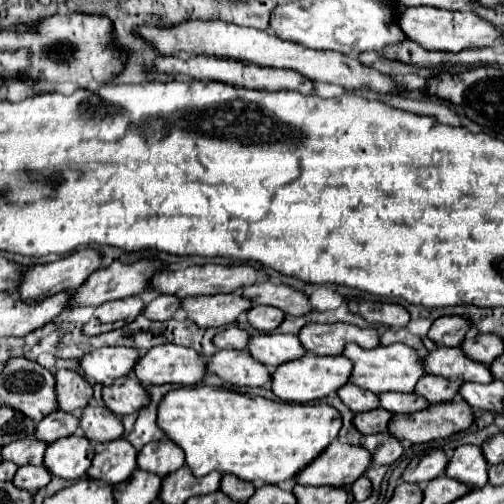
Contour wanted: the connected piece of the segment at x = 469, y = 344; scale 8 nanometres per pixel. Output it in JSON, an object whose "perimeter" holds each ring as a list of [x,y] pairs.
{"perimeter":[[[477,334],[469,340],[463,340],[461,352],[481,364],[491,364],[503,352],[503,340],[495,334]]]}

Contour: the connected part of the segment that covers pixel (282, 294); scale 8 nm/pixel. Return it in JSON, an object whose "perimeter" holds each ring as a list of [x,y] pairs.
{"perimeter":[[[271,280],[243,286],[237,290],[237,294],[247,298],[251,304],[275,306],[275,308],[283,310],[285,314],[293,314],[293,316],[301,316],[301,314],[307,314],[309,310],[313,310],[309,304],[309,298],[303,292],[299,292],[287,284],[273,284]]]}

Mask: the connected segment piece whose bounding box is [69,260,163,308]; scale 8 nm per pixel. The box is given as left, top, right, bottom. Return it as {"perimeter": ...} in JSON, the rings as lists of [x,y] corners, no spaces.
{"perimeter":[[[139,260],[135,264],[113,262],[111,266],[93,272],[85,284],[71,294],[69,306],[101,306],[111,300],[141,294],[149,286],[149,278],[159,268],[163,266],[157,260]]]}

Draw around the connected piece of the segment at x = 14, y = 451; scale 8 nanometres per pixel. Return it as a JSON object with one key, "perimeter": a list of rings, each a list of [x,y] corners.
{"perimeter":[[[23,438],[23,440],[11,442],[9,446],[5,446],[1,450],[1,456],[3,456],[3,460],[13,462],[17,466],[27,466],[27,464],[41,466],[45,448],[47,448],[45,442],[39,442],[33,438]]]}

